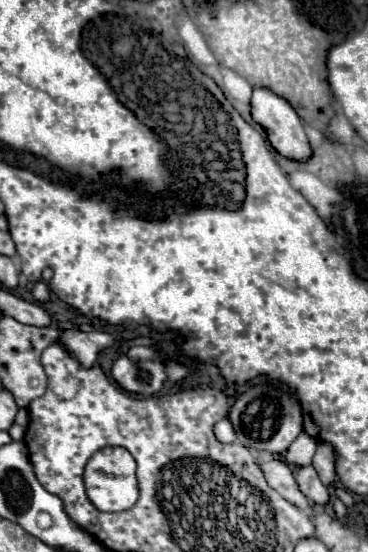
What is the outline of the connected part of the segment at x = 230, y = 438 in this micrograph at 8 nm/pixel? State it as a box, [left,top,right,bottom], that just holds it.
[214,417,236,443]

